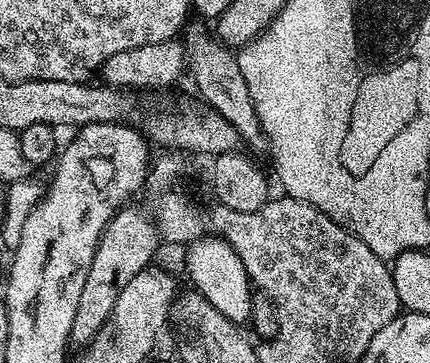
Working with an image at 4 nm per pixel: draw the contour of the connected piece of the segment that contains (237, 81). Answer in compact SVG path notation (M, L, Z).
M185 23L182 29L182 43L186 53L186 68L190 76L192 72L192 80L200 91L199 99L207 107L222 114L222 118L226 118L226 122L230 122L230 126L238 130L241 141L245 145L267 149L268 139L264 137L264 132L260 128L258 110L254 110L254 100L250 98L246 80L242 78L233 49L221 44L210 31L209 25L207 28L204 24L192 23Z

